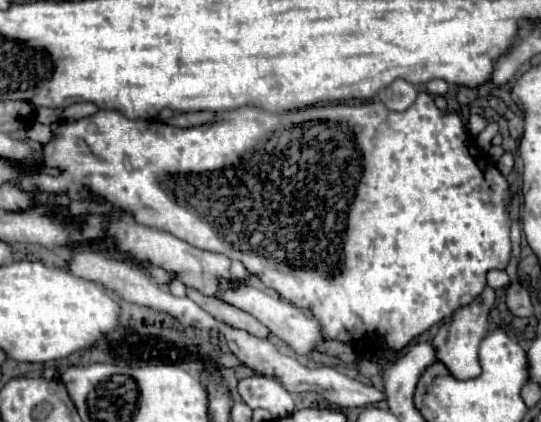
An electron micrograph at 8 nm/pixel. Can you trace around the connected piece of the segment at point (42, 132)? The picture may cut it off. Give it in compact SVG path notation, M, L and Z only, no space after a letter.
M33 124L29 130L27 130L27 136L31 138L31 140L37 140L37 142L41 142L41 144L47 144L49 140L51 140L51 136L53 136L53 130L51 130L51 126L45 126L45 124Z

